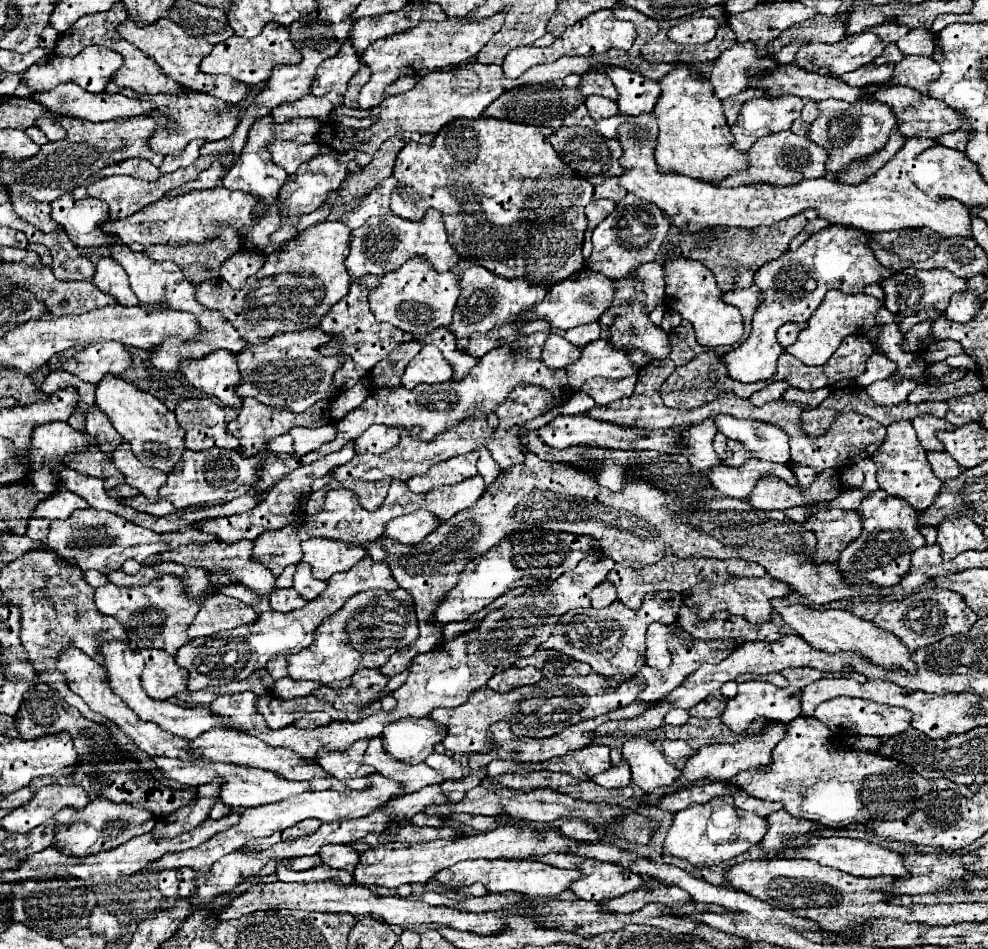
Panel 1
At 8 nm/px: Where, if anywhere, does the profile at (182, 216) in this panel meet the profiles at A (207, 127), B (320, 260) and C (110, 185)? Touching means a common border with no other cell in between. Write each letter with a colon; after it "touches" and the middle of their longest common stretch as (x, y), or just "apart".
A: apart
B: touches (273, 251)
C: touches (137, 211)

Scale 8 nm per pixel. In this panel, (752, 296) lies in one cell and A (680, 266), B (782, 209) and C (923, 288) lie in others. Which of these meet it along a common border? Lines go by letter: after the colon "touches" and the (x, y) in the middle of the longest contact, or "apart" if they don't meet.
A: touches (736, 309)
B: apart
C: apart

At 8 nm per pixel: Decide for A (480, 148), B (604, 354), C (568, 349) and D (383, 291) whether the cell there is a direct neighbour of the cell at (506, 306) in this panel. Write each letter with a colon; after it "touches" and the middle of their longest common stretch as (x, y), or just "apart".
A: touches (503, 276)
B: apart
C: apart
D: touches (459, 295)

